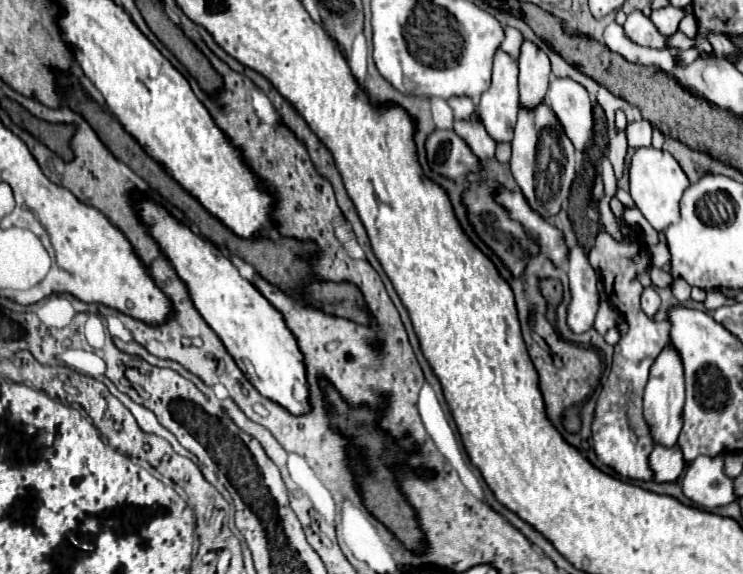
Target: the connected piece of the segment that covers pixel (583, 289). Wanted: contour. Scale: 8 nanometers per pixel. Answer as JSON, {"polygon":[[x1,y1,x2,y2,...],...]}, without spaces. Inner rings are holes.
{"polygon":[[576,245,570,251,568,277,570,277,570,305,566,311,566,323,572,333,584,333,594,325,600,295,598,277,580,245]]}

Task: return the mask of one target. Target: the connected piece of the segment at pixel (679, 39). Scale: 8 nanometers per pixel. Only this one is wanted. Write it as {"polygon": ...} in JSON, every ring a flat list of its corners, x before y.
{"polygon":[[676,31,676,33,672,33,672,35,666,39,666,45,668,45,670,49,684,51,684,49,688,49,688,47,694,45,694,39,688,39,682,31]]}

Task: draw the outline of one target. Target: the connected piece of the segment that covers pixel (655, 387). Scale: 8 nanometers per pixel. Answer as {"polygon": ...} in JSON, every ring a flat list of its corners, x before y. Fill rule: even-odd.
{"polygon":[[666,343,658,359,650,367,650,379,644,389,644,419,650,427,654,443,674,447,682,429,682,405,684,405,684,367,678,351]]}

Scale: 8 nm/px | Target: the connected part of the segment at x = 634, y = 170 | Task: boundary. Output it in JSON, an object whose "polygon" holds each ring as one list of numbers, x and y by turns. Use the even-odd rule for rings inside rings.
{"polygon":[[640,147,634,153,632,163,630,163,630,195,636,207,640,209,640,213,658,233,666,231,666,227,670,227,672,223,680,219,678,203,688,185,690,181,686,173,682,171,682,167,676,163,676,159,668,151,654,149,654,147]]}

